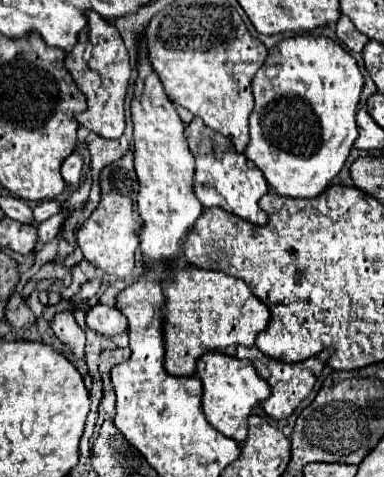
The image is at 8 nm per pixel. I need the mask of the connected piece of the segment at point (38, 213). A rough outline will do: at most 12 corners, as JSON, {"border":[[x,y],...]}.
{"border":[[43,201],[33,209],[35,223],[59,213],[61,203]]}

